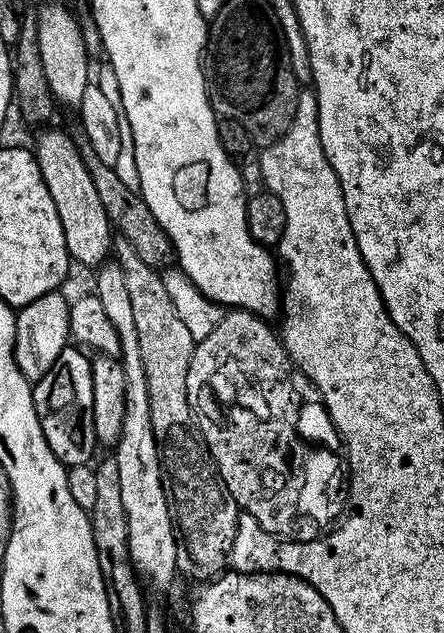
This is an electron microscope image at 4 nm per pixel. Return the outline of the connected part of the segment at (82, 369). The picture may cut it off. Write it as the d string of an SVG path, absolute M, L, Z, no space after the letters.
M79 346L64 347L62 353L58 353L58 361L50 365L50 373L46 373L46 377L42 377L33 386L32 396L46 445L50 445L54 457L58 457L65 468L91 464L92 454L98 448L94 433L92 359Z

